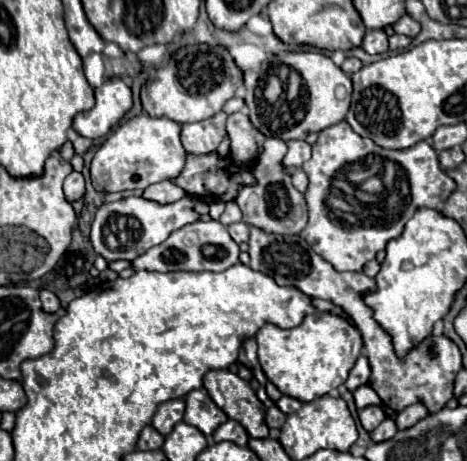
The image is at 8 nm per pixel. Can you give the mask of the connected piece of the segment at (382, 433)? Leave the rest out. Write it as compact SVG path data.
M384 418L384 422L372 432L372 440L374 442L384 442L384 440L390 440L394 434L396 434L396 422L392 418Z

